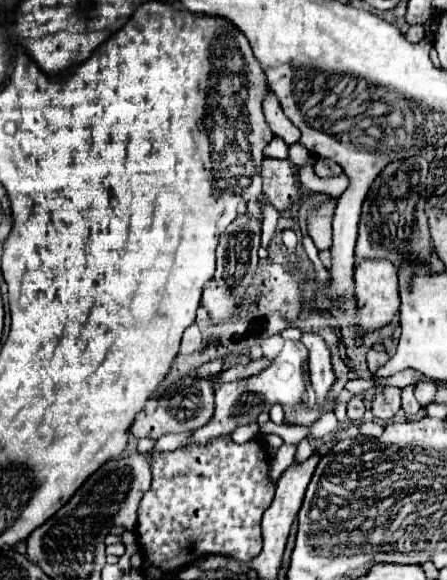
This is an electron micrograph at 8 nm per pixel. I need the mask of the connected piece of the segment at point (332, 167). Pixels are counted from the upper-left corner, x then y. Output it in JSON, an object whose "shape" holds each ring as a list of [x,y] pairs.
{"shape":[[[322,157],[316,161],[314,165],[314,171],[320,178],[337,176],[343,172],[337,163],[329,158]]]}

